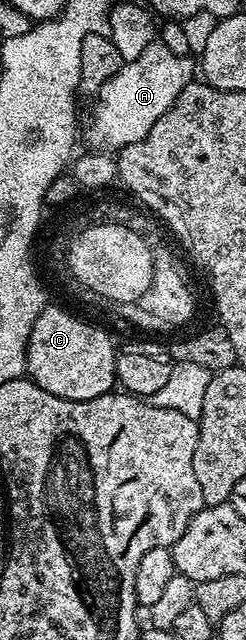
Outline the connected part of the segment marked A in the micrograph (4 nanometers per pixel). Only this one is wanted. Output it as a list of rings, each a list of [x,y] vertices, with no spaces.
[[[158,40],[152,42],[150,48],[145,48],[142,56],[138,56],[138,60],[130,60],[118,72],[114,72],[114,76],[110,76],[110,80],[106,80],[106,84],[102,84],[100,91],[91,99],[92,119],[88,122],[87,145],[101,152],[118,152],[122,147],[142,140],[142,136],[146,136],[146,132],[150,132],[150,128],[154,128],[154,124],[158,124],[158,120],[170,112],[182,88],[194,81],[197,70],[197,63],[189,55],[170,52],[170,48]]]

